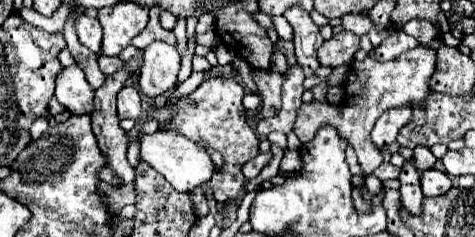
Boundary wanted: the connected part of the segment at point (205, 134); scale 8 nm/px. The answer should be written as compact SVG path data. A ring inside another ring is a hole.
M208 78L204 80L194 92L178 98L176 102L168 102L162 108L150 106L148 116L156 118L162 128L176 130L178 134L194 140L202 148L218 150L224 158L224 166L214 166L214 176L200 186L202 192L212 188L216 202L228 202L236 200L240 192L244 190L246 178L242 176L242 166L260 154L260 140L254 132L254 128L248 124L246 108L242 106L246 90L240 86L234 78Z

